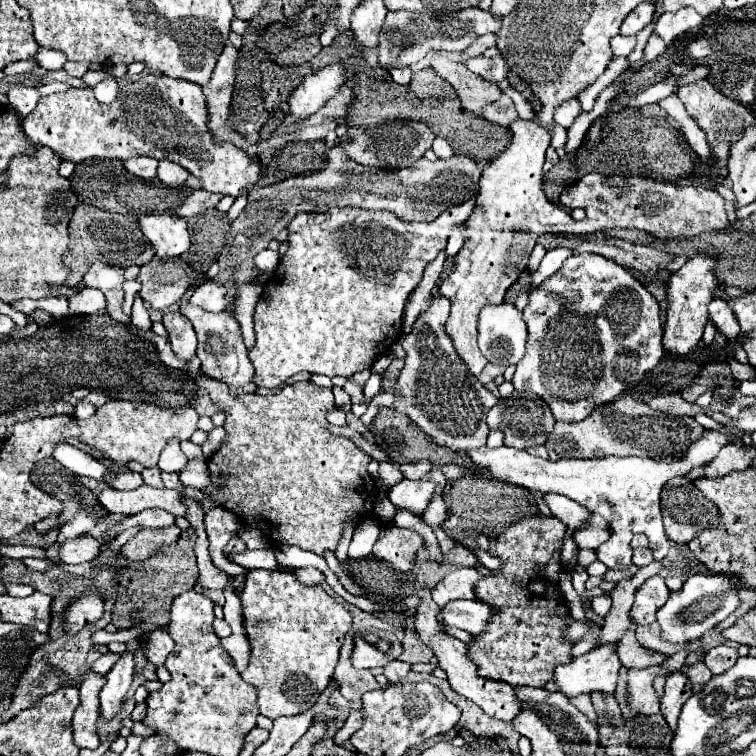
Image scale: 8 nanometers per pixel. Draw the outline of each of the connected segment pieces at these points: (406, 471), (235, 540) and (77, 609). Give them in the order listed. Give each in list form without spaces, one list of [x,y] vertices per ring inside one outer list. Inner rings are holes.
[[[426,460],[424,462],[418,462],[418,464],[400,464],[400,472],[408,480],[420,480],[430,470],[432,470],[432,464],[428,464]]]
[[[232,534],[230,542],[228,542],[228,544],[226,544],[226,548],[224,548],[224,556],[240,554],[240,552],[244,552],[244,550],[248,550],[248,548],[246,548],[246,544],[244,544],[244,540],[240,540],[240,536],[238,536],[238,534]]]
[[[96,594],[78,598],[76,602],[70,604],[70,608],[64,614],[66,624],[68,624],[66,632],[68,634],[76,634],[82,626],[100,620],[102,612],[104,612],[104,604],[102,604],[102,600]]]

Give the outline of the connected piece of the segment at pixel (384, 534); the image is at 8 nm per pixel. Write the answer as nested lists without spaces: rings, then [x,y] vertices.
[[[388,524],[388,526],[382,526],[380,538],[374,544],[372,554],[376,558],[380,558],[380,560],[390,562],[396,570],[408,572],[408,570],[412,570],[416,550],[422,544],[424,544],[424,540],[422,540],[422,536],[418,532]]]

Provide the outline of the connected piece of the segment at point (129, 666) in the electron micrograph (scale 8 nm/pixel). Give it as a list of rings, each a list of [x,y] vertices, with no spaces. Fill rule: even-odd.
[[[136,636],[134,640],[126,642],[126,652],[120,654],[120,660],[112,666],[112,670],[106,674],[106,684],[100,690],[100,712],[104,718],[116,716],[120,710],[120,704],[124,702],[124,696],[132,684],[134,674],[134,654],[136,648],[140,648],[142,636]]]

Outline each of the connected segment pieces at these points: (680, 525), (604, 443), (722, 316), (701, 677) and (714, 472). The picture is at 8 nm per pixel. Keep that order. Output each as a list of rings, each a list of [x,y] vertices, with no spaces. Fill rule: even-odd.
[[[684,474],[668,480],[668,484],[664,484],[662,488],[664,528],[666,528],[666,534],[676,542],[690,542],[704,528],[714,528],[716,524],[720,524],[720,512],[716,512],[716,506],[702,492],[696,492],[696,488],[692,488],[694,480],[696,478],[688,478],[688,474]]]
[[[630,394],[594,408],[588,418],[576,424],[556,422],[548,434],[546,450],[550,460],[562,458],[604,458],[604,456],[640,456],[654,460],[680,460],[684,452],[706,432],[694,418],[672,416],[652,410]]]
[[[716,296],[710,304],[708,304],[708,312],[712,322],[716,324],[718,332],[726,334],[726,338],[736,338],[740,332],[740,324],[736,320],[736,314],[732,312],[732,306],[728,304],[726,298]]]
[[[698,662],[692,666],[682,666],[682,672],[688,676],[688,680],[692,680],[692,684],[706,684],[708,678],[712,676],[712,672],[708,670],[708,666],[704,662]]]
[[[726,444],[720,454],[706,466],[702,478],[720,478],[728,472],[744,472],[744,468],[748,468],[754,458],[754,450],[750,446],[746,446],[746,450],[748,452],[740,450],[734,444]]]

